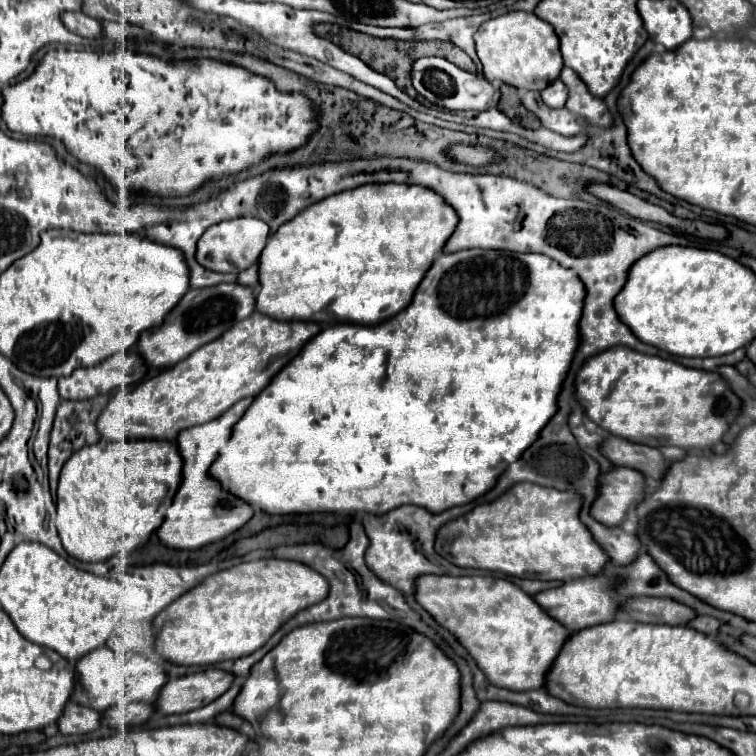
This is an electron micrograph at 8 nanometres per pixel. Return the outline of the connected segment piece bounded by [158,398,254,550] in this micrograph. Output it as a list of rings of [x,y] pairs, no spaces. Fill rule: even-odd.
[[[252,398],[240,400],[236,406],[226,410],[220,418],[206,422],[204,426],[192,426],[188,430],[182,430],[178,436],[178,448],[182,456],[182,484],[180,490],[174,496],[174,502],[168,510],[166,520],[158,528],[158,536],[164,546],[176,548],[176,550],[196,550],[206,544],[212,544],[216,540],[222,540],[224,536],[236,532],[240,526],[244,526],[254,510],[234,494],[226,492],[220,482],[210,480],[208,468],[216,460],[220,448],[228,442],[232,426],[242,418],[244,410],[252,404]]]

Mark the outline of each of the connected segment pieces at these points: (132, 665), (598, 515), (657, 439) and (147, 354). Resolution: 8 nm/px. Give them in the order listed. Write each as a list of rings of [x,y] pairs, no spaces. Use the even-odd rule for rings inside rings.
[[[106,646],[94,650],[94,654],[78,658],[74,662],[74,670],[76,670],[76,686],[70,700],[80,706],[88,706],[96,712],[104,712],[110,706],[126,706],[130,702],[154,702],[158,690],[168,682],[168,676],[156,662],[144,660],[142,656],[122,658]],[[124,674],[130,674],[130,678],[124,678]]]
[[[614,466],[600,474],[600,486],[596,502],[590,508],[590,516],[606,526],[618,526],[626,512],[640,500],[642,494],[642,474]]]
[[[616,346],[596,354],[580,366],[574,378],[574,394],[586,416],[614,436],[648,446],[704,448],[722,440],[732,422],[738,420],[742,402],[726,382],[704,370],[686,368],[660,356],[640,354]]]
[[[220,284],[204,290],[188,290],[184,298],[168,312],[160,328],[146,330],[140,336],[138,352],[144,362],[152,368],[170,368],[180,360],[188,358],[200,346],[216,340],[238,320],[248,318],[254,312],[254,292],[242,284]]]

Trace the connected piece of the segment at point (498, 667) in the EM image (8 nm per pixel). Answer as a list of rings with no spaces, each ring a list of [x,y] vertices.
[[[424,574],[416,578],[416,602],[448,632],[452,632],[458,642],[468,650],[468,654],[476,660],[478,668],[486,674],[488,682],[500,688],[508,690],[538,690],[544,686],[544,676],[550,670],[554,658],[560,652],[560,646],[568,638],[568,630],[560,626],[554,618],[550,618],[540,606],[534,602],[532,596],[528,596],[524,590],[520,590],[516,584],[512,584],[506,578],[496,576],[432,576]]]

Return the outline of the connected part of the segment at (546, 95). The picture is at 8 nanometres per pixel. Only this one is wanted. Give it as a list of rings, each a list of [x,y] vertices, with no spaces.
[[[556,78],[554,82],[550,82],[544,90],[542,90],[542,100],[550,106],[550,108],[562,108],[568,100],[568,90],[564,86],[564,82],[560,78]]]

